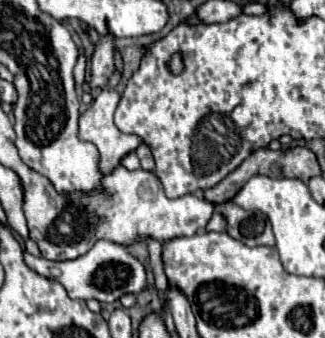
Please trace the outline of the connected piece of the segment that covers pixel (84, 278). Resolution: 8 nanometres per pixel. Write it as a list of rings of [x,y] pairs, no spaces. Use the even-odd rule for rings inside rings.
[[[98,240],[84,256],[76,260],[64,260],[64,262],[52,262],[46,258],[36,258],[28,252],[24,252],[24,262],[38,272],[40,276],[58,280],[70,298],[74,300],[98,300],[98,302],[116,302],[124,294],[138,294],[140,290],[146,288],[146,270],[144,266],[128,254],[128,250],[120,244],[108,242],[108,240]]]

